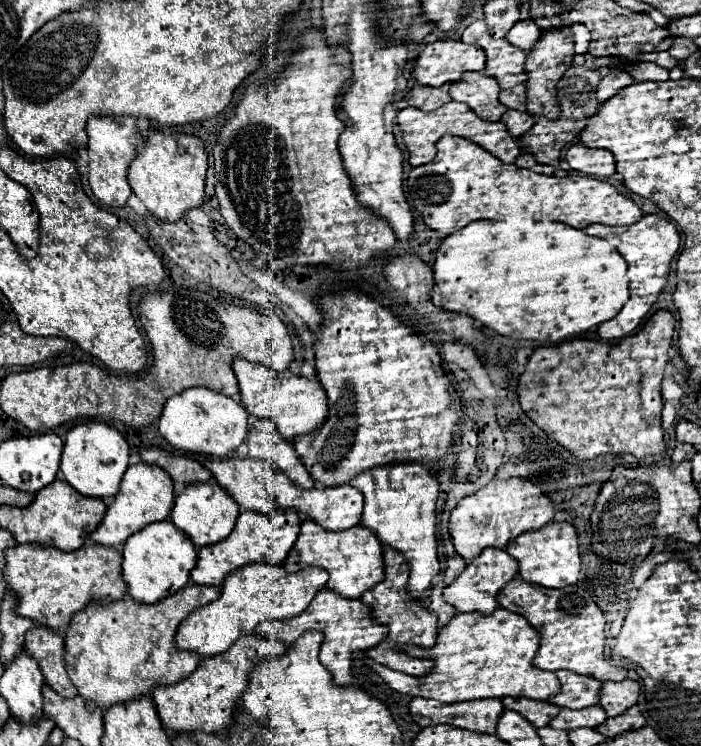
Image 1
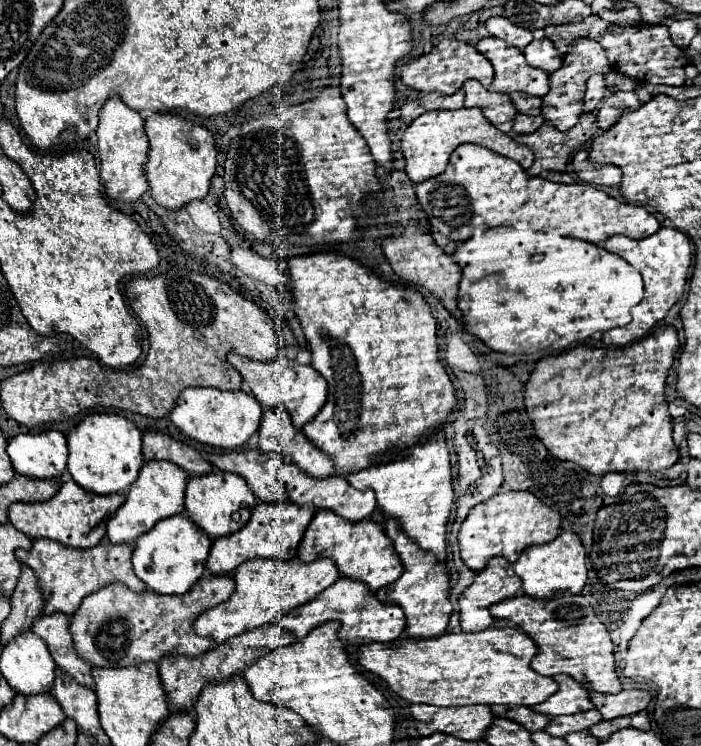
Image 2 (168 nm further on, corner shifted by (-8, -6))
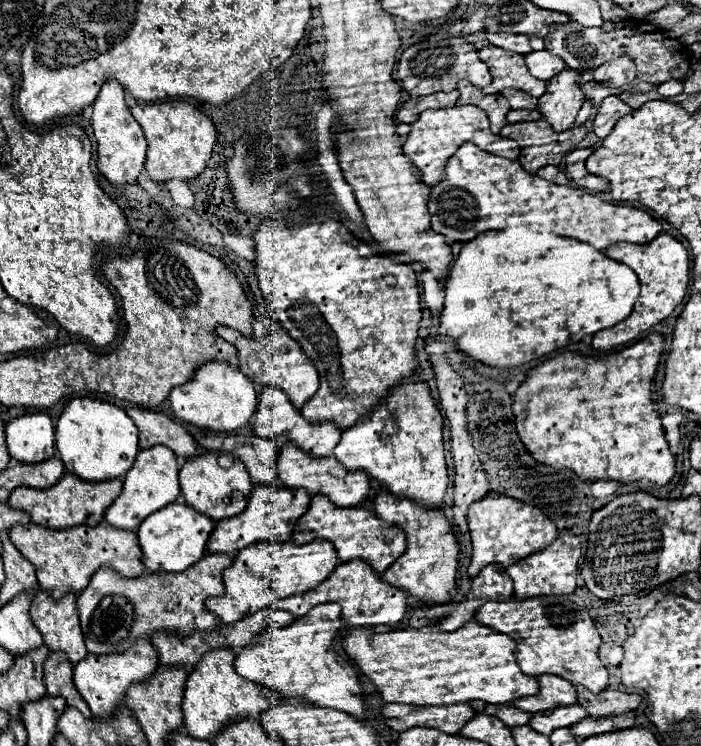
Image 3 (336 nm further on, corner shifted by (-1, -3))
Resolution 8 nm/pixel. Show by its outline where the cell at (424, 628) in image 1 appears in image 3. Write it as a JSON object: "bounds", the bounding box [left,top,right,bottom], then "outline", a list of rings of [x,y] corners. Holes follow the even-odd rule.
{"bounds":[376,491,458,605],"outline":[[[380,491],[376,497],[376,515],[382,521],[398,525],[406,533],[406,541],[408,541],[406,553],[382,573],[382,581],[400,587],[420,603],[430,603],[430,605],[450,603],[454,597],[458,543],[448,519],[440,511],[434,509],[430,511],[422,505],[408,503],[408,499],[396,499],[386,491]]]}

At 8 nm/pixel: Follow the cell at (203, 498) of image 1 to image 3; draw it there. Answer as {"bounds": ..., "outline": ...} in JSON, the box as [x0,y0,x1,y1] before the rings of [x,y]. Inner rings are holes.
{"bounds":[180,453,252,521],"outline":[[[204,453],[200,457],[192,457],[184,463],[184,467],[180,471],[180,489],[182,489],[186,505],[200,511],[202,515],[208,515],[214,521],[222,521],[226,517],[234,517],[234,515],[242,513],[246,509],[248,497],[252,493],[252,481],[250,481],[244,465],[238,459],[234,459],[234,465],[224,469],[218,465],[218,455],[220,453]],[[234,491],[242,493],[240,501],[232,499]]]}

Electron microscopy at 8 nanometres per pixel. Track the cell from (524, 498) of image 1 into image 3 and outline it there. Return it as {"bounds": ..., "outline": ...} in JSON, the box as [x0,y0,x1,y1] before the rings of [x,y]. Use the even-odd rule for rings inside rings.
{"bounds":[466,493,558,577],"outline":[[[490,493],[484,499],[472,503],[466,515],[466,523],[472,541],[472,561],[468,567],[470,577],[476,577],[488,563],[498,563],[502,567],[508,567],[518,559],[524,559],[530,553],[548,547],[558,537],[556,525],[540,509],[520,503],[518,499],[512,499],[508,495],[496,495],[496,493]]]}

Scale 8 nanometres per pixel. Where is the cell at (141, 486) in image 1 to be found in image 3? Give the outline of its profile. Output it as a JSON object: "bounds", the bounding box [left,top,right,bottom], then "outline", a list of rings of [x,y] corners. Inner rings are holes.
{"bounds":[104,445,180,531],"outline":[[[160,445],[142,449],[142,451],[138,451],[132,469],[124,477],[120,497],[106,509],[104,519],[108,525],[112,525],[116,529],[136,531],[148,515],[174,503],[178,499],[178,495],[180,495],[180,487],[178,487],[178,459],[176,459],[176,455],[172,451],[168,451],[168,447],[160,447]]]}

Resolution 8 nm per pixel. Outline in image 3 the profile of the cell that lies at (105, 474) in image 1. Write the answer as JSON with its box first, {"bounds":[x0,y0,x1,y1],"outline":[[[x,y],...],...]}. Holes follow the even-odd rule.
{"bounds":[56,397,138,483],"outline":[[[76,397],[64,407],[56,423],[56,449],[66,471],[84,481],[98,483],[122,479],[136,459],[138,431],[132,419],[116,405],[90,397]]]}

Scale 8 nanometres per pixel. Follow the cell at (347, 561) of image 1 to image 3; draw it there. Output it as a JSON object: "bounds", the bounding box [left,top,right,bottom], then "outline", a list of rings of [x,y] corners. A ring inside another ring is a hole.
{"bounds":[296,495,406,573],"outline":[[[324,495],[312,497],[308,511],[300,517],[296,527],[308,527],[308,531],[312,531],[308,537],[312,539],[330,541],[334,549],[338,551],[338,557],[342,563],[352,559],[362,559],[362,561],[368,561],[368,565],[376,573],[384,573],[406,551],[406,537],[402,537],[402,531],[398,527],[394,525],[390,527],[386,521],[378,519],[372,511],[362,507],[340,509],[332,505]]]}

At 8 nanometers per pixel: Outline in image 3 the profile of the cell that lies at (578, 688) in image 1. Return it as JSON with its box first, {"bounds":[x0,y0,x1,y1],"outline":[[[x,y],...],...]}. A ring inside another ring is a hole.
{"bounds":[514,675,578,713],"outline":[[[540,675],[538,683],[540,683],[540,691],[532,697],[522,697],[514,701],[514,707],[526,713],[538,713],[538,711],[548,711],[562,705],[574,705],[578,701],[576,687],[562,677]]]}

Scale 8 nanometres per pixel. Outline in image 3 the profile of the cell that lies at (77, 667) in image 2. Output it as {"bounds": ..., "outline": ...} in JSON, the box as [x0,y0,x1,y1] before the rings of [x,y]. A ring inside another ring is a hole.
{"bounds":[30,591,88,665],"outline":[[[38,591],[30,605],[30,617],[50,651],[64,651],[72,665],[88,655],[78,621],[76,595],[54,601],[46,591]]]}

